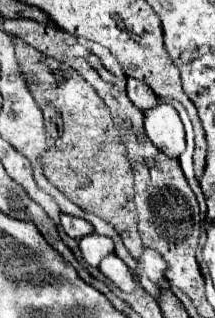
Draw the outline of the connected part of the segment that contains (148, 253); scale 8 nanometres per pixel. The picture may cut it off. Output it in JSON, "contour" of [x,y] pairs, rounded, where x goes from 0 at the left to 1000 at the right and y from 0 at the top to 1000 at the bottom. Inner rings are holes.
{"contour":[[[674,783],[665,808],[647,814],[647,833],[637,833],[637,865],[647,865],[656,903],[684,921],[702,921],[721,940],[740,934],[749,909],[786,909],[767,846],[777,846],[767,814],[730,789]]]}

